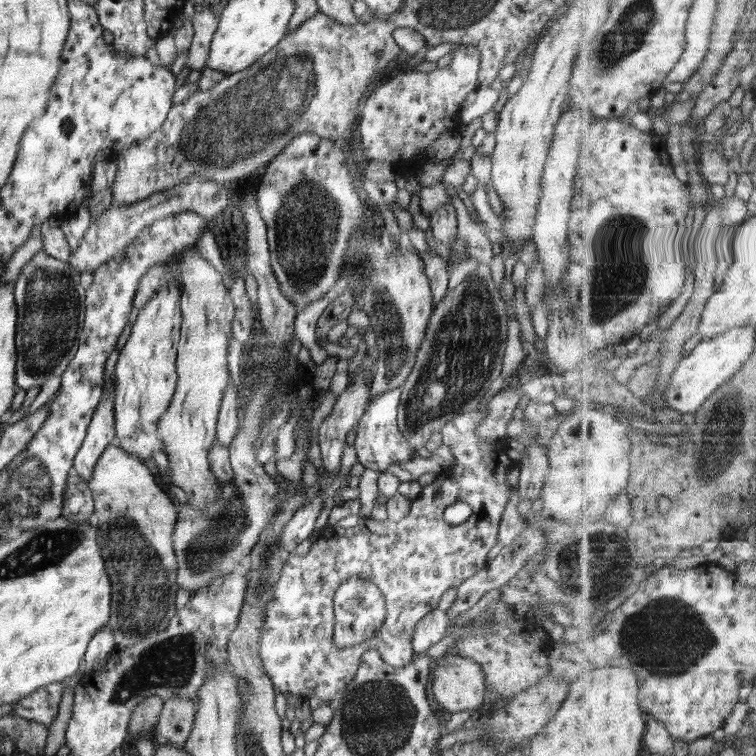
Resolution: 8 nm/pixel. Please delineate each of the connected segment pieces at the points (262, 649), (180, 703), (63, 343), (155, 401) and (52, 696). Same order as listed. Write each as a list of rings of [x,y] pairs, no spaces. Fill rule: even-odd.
[[[488,404],[484,413],[476,405],[476,408],[468,412],[455,415],[441,428],[442,441],[450,446],[456,464],[439,475],[436,482],[422,487],[420,495],[412,501],[410,512],[403,520],[396,522],[388,518],[376,520],[361,517],[355,528],[327,525],[315,535],[307,555],[300,556],[296,552],[288,554],[282,567],[282,575],[274,585],[274,599],[266,603],[264,625],[258,643],[260,660],[273,684],[275,694],[296,694],[304,700],[316,697],[320,702],[332,702],[354,678],[360,666],[359,657],[368,649],[379,651],[382,659],[394,668],[410,664],[414,654],[412,639],[418,621],[437,609],[436,606],[446,590],[450,587],[458,588],[464,580],[486,568],[488,552],[498,545],[498,526],[510,497],[506,471],[514,464],[514,460],[508,456],[507,438],[487,442],[478,436],[477,427],[488,413]],[[464,501],[471,506],[468,520],[456,526],[445,522],[446,508],[454,502]],[[354,576],[364,577],[380,589],[385,600],[386,618],[381,631],[376,632],[374,637],[353,646],[338,648],[334,643],[334,595],[341,583]]]
[[[180,699],[168,700],[163,704],[154,735],[162,735],[168,739],[168,744],[183,746],[194,729],[196,704],[193,701]]]
[[[42,250],[22,268],[15,286],[15,304],[18,313],[16,326],[16,354],[15,369],[16,386],[28,390],[40,387],[48,378],[62,377],[69,368],[78,350],[79,332],[82,330],[85,290],[80,286],[80,274],[74,271],[68,263],[55,260]]]
[[[176,254],[168,262],[164,262],[165,272],[169,274],[168,280],[138,313],[114,367],[116,395],[113,410],[116,441],[125,451],[142,461],[153,460],[154,452],[166,455],[164,441],[158,435],[156,424],[160,416],[168,410],[178,384],[176,360],[182,324],[179,260],[181,254]]]
[[[62,681],[40,687],[16,702],[9,716],[27,722],[42,723],[46,729],[50,729],[51,723],[58,716],[64,688]]]

